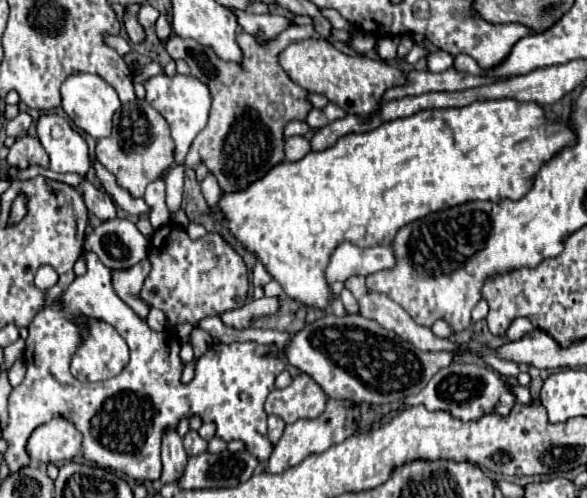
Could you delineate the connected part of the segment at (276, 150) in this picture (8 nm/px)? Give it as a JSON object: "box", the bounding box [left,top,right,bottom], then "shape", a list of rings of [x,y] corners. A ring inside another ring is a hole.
{"box":[166,24,322,192],"shape":[[[290,24],[284,32],[280,32],[274,40],[260,46],[256,44],[254,36],[242,32],[238,34],[238,46],[244,52],[242,68],[234,62],[220,60],[210,48],[200,46],[196,40],[184,40],[184,38],[170,38],[166,44],[168,54],[178,60],[186,60],[192,76],[206,82],[212,92],[212,108],[210,108],[210,120],[208,124],[222,124],[220,128],[226,128],[226,136],[222,142],[214,142],[206,136],[208,128],[200,136],[198,148],[204,164],[208,170],[218,178],[218,184],[222,192],[234,192],[246,188],[250,182],[236,182],[244,178],[246,170],[254,170],[254,180],[262,178],[272,166],[284,160],[284,134],[282,128],[290,120],[304,120],[308,112],[312,110],[312,104],[308,104],[308,92],[300,88],[296,82],[290,80],[290,76],[280,68],[278,54],[288,48],[288,44],[322,36],[316,32],[312,24],[298,26]]]}

